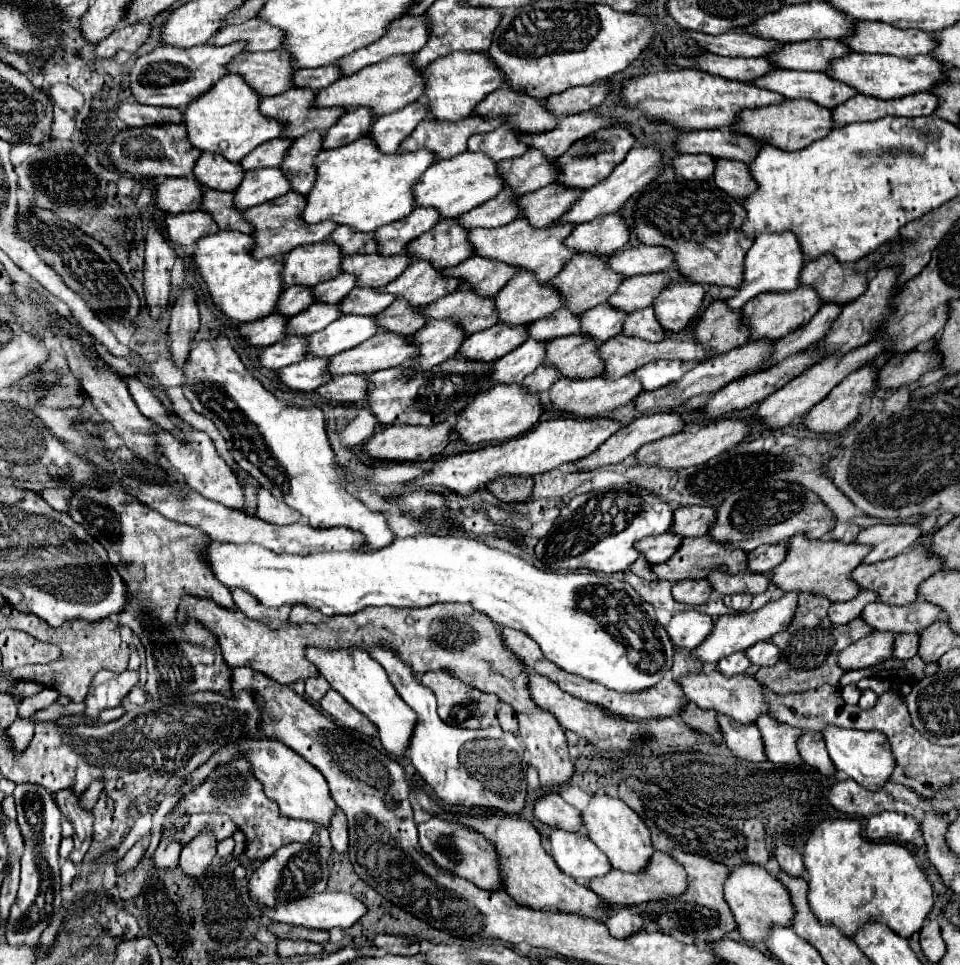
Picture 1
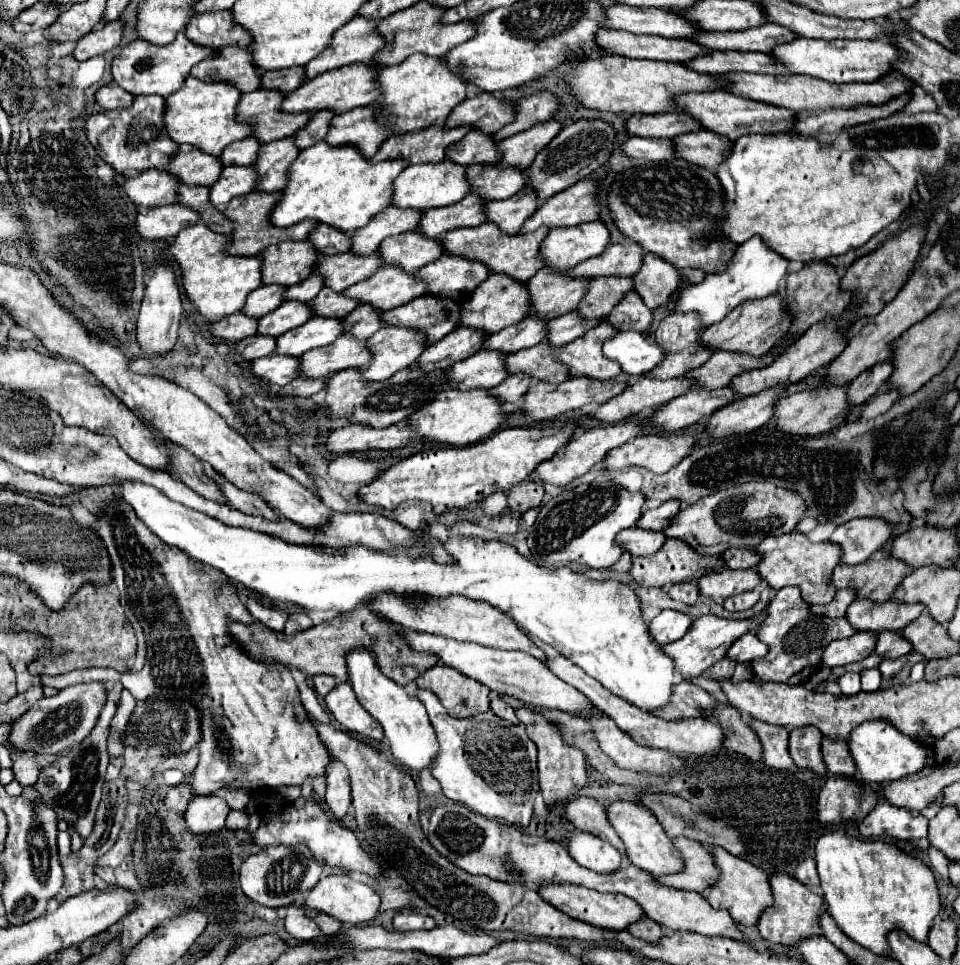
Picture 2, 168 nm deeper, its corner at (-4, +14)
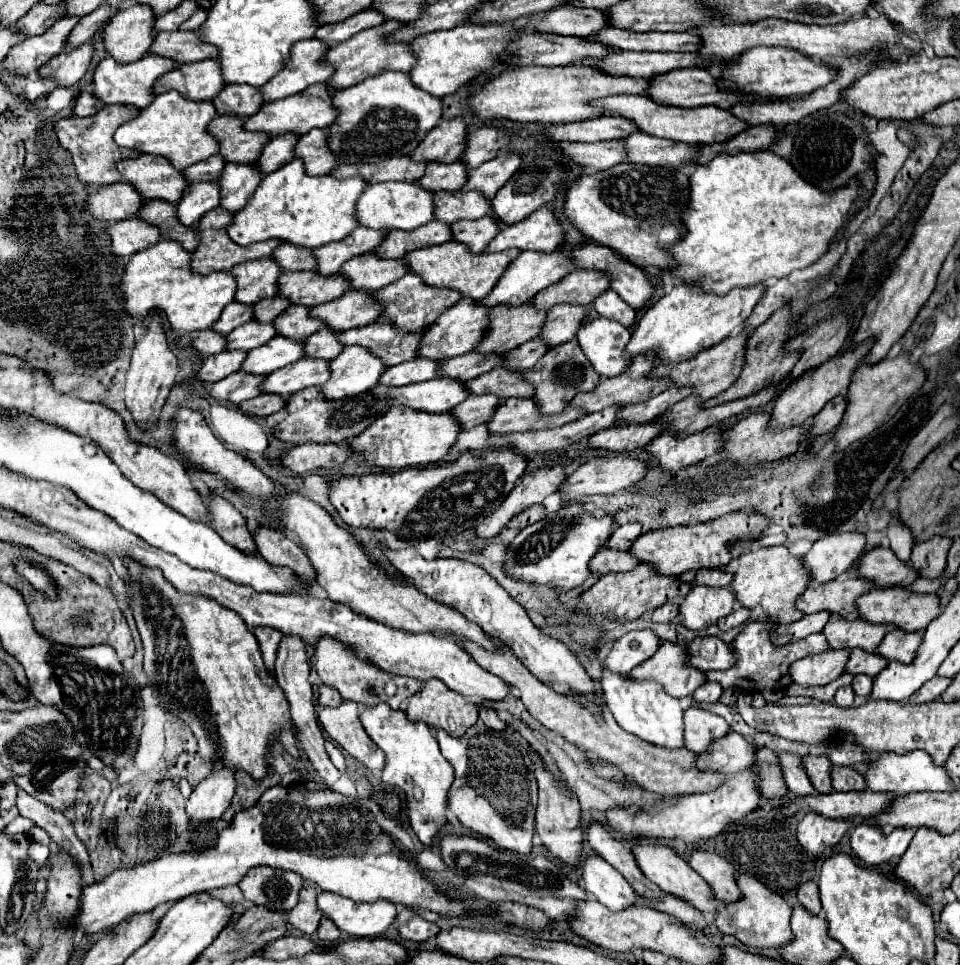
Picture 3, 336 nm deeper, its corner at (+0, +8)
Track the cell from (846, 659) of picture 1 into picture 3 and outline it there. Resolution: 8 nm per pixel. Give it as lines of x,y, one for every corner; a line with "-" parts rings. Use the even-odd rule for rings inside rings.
827,650
815,656
807,656
803,660
797,660
791,668
789,674
795,684
801,686
815,686
815,684
829,684
835,678
839,678
845,672
847,660
849,660
851,650

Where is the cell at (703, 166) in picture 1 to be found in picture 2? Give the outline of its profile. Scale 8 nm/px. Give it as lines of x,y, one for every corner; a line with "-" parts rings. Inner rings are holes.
629,136
627,142
621,144
621,150
625,156
635,160
665,160
673,158
673,142
665,138
641,138
641,136

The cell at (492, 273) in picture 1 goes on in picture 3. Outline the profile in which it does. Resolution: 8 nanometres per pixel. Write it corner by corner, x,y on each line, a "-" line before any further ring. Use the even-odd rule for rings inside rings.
407,272
401,280
373,292
375,298
383,300
383,314
385,318
389,318
391,322
395,322
403,332
421,332
425,328
429,328
447,308
451,308
451,304
457,304
461,298
461,292
453,290
453,288
435,288
425,284
419,274
415,272

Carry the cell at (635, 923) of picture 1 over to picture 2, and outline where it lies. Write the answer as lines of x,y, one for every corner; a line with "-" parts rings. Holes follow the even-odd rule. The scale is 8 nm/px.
647,916
641,918
639,922
631,924
631,926
629,926
629,932
631,932
635,938
641,938
641,940
651,942
651,944
655,944
655,942
659,942
659,938
663,938
661,926
659,926
657,922
653,922
651,918
647,918

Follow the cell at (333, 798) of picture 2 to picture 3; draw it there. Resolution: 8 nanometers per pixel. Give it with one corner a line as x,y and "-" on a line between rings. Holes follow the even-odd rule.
283,636
281,642
279,642
277,660
275,660
275,678
277,678
277,684
281,686
281,690
285,692
285,698
291,704
291,720
297,726
297,740
307,750
307,756
311,760
313,768
317,770
317,774
321,776
325,788
331,788
333,782
337,782
337,778
339,778
339,770
333,766
333,762
331,762
331,758
329,758
329,754
325,750
325,738
321,734
321,728
319,728
317,716
315,716
313,688
309,684
309,674
311,674
311,666
307,664
305,642
299,636

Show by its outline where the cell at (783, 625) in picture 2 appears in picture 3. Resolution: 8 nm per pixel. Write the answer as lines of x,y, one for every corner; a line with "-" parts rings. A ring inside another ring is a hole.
765,618
765,620
755,620
745,624
745,628
739,632
739,636
733,640
733,648
739,656
733,668
723,670
723,672
707,672
707,680
719,680
723,688
743,688
743,690
785,690
791,684
789,676
789,666
805,656
823,652
829,648
829,642
823,632
811,634
809,638
803,638
799,642
789,642
783,646
775,646
771,642
771,632
779,626
777,620

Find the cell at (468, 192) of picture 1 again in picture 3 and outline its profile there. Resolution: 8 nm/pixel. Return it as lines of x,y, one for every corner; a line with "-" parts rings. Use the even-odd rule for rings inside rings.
379,182
371,184
367,192
359,198
357,212
359,212
359,224
367,228
389,228
389,230
413,230
419,228
435,218
435,192
419,186
417,182

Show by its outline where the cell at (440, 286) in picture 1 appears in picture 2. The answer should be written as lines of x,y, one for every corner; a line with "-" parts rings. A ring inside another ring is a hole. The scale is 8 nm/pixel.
381,266
371,278
349,286
343,294
357,300
359,304
369,304
375,310
391,310
403,306
413,298
421,296
427,286
413,278
413,274
403,272
395,266

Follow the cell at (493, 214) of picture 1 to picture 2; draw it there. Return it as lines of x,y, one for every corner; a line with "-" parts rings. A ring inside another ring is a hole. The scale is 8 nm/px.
467,194
459,202
435,210
427,210
421,214
421,222
417,224
417,234
437,240
441,234
455,228
471,228
485,222
483,200
475,194

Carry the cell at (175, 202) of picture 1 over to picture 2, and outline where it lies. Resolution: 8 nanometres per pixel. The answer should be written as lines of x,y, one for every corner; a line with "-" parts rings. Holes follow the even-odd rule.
145,170
137,178
127,178
123,188
127,198
135,206
163,206
163,204
173,204
177,200
177,190
179,182
167,174
165,170

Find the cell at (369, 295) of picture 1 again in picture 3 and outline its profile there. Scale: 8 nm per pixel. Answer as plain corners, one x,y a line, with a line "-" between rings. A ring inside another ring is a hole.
291,304
273,324
277,328
277,334
295,340
307,340
311,334
325,326
323,320
311,316
311,308
299,304

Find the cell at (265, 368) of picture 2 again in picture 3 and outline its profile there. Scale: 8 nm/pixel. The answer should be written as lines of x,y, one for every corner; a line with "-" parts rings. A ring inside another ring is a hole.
239,370
239,372
215,382
211,386
211,396
217,400
229,400
233,404
257,398
263,394
263,390
261,390
263,378
267,378
267,376
265,374
263,376
249,374
245,370

